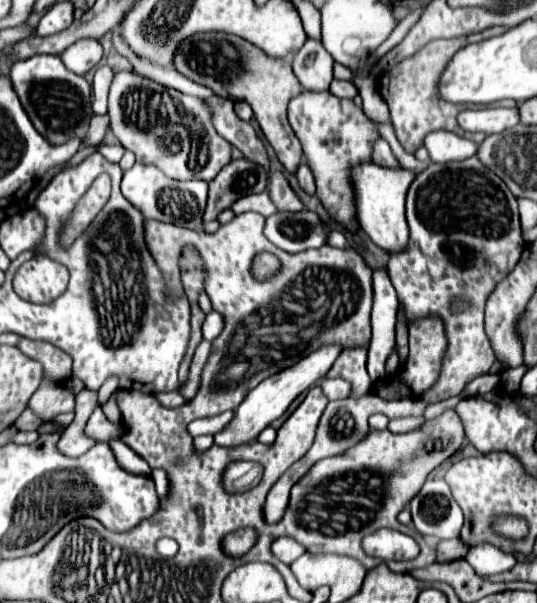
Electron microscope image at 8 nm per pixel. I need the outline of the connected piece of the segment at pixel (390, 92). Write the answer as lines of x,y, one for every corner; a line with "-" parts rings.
489,27
481,33
475,35
467,35
467,37
455,37
455,39
437,39
433,43
427,43
425,47
421,47
413,57
407,57
403,61
399,61
391,73
384,74
381,77
389,77
387,89
383,89
383,99
387,101
389,109
391,109
391,119
393,119
393,127
397,133
399,143
403,145
403,149
407,153
415,153
419,147
423,147
423,139
427,133
431,131
451,131
457,133
461,137
467,137
475,143
481,143
485,139
483,133
467,133
459,127
457,123
457,115
459,111
469,109
469,105
451,105
447,101
443,101
437,93
437,81
439,81
439,73
443,71
443,65
447,65
447,61
453,57
455,51
459,51
461,47
469,45
469,43
477,43
483,39
489,39
493,35
501,35
505,31
505,27

